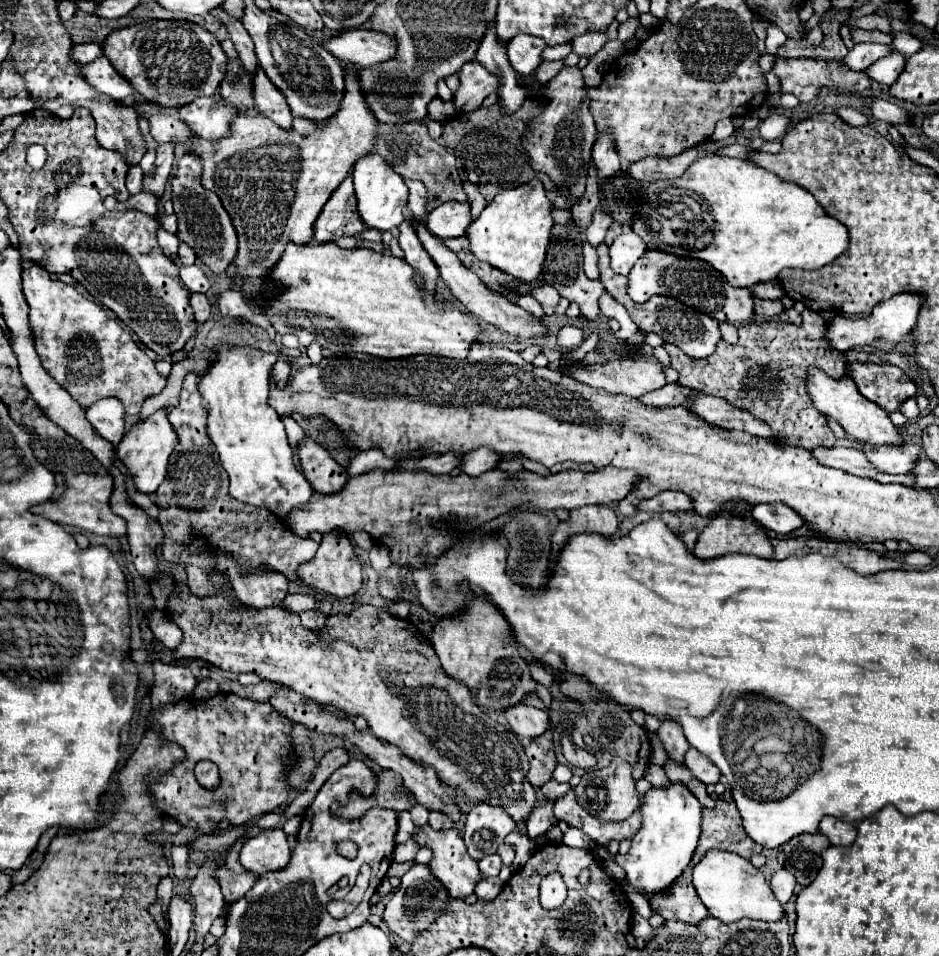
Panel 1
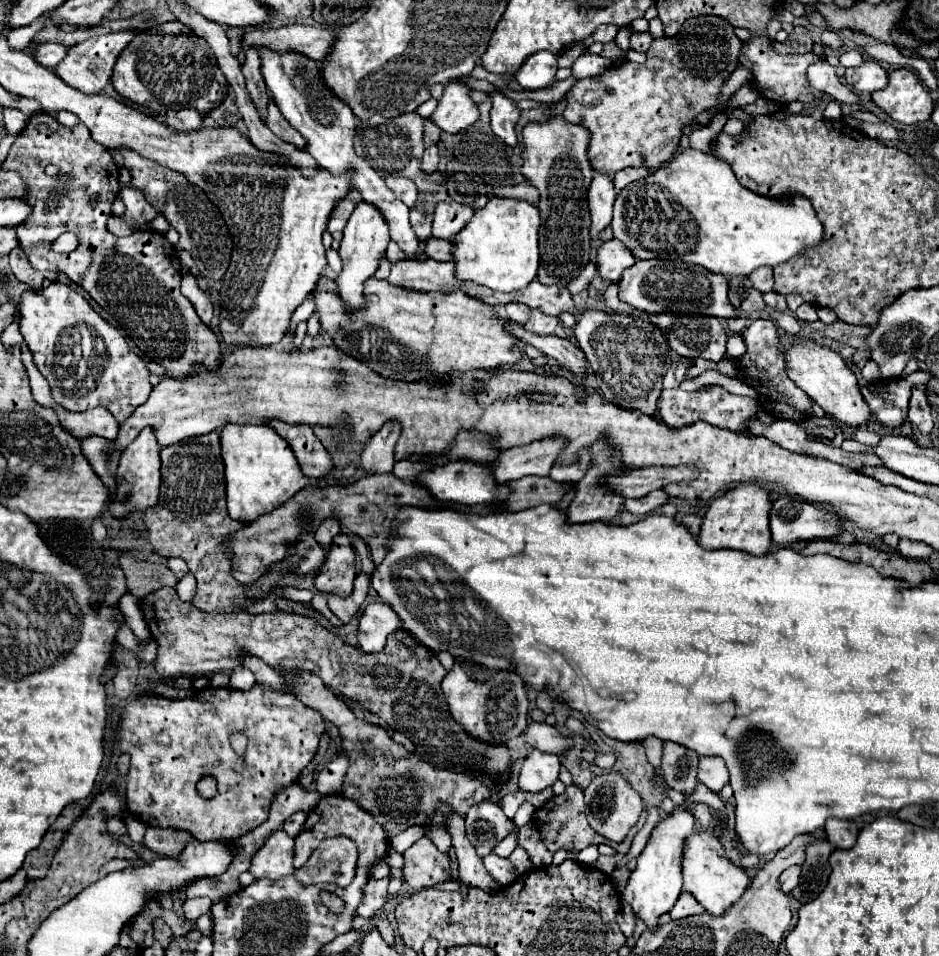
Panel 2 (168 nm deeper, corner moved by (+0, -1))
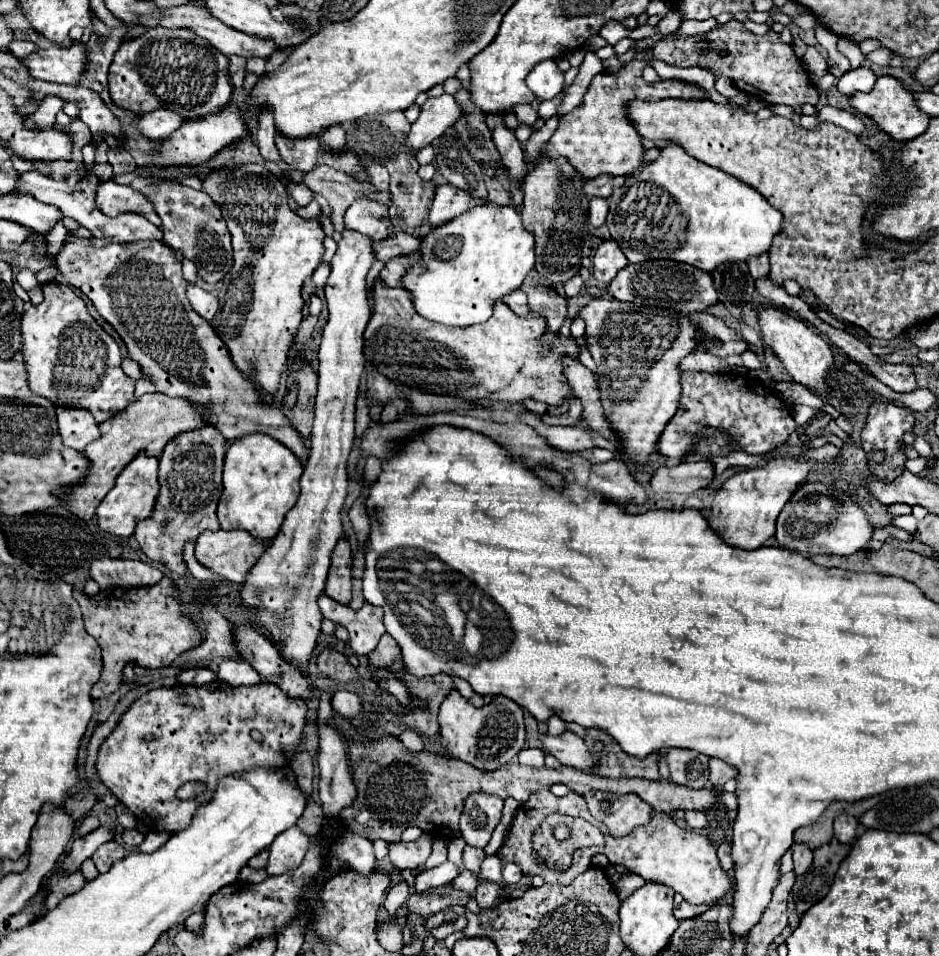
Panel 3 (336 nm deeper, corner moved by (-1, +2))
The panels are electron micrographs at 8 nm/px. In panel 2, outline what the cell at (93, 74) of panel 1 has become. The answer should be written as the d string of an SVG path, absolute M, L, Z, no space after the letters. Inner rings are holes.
M148 25L144 27L136 27L134 31L120 31L120 33L110 33L110 35L100 35L100 37L90 37L78 45L68 47L66 57L54 67L54 73L68 83L74 89L80 89L82 93L100 93L104 89L104 85L110 81L112 77L112 67L118 59L118 53L124 51L128 47L128 43L134 39L136 33L146 31Z

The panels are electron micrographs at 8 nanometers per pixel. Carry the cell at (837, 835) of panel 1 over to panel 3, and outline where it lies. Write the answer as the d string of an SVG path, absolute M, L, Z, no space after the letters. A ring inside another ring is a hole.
M841 814L835 818L835 824L833 824L833 830L835 830L835 838L843 844L849 844L855 840L857 836L857 828L859 828L859 822L855 816L849 816L849 814Z

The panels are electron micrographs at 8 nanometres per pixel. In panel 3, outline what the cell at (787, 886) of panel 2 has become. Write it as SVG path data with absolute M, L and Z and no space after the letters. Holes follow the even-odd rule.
M793 844L791 852L793 852L793 872L803 874L813 862L813 852L801 844Z

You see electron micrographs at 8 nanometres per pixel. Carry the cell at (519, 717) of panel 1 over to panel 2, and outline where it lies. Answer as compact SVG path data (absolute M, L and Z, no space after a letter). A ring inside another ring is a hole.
M530 723L524 737L534 749L542 753L552 753L558 757L574 747L572 737L562 735L556 727L550 727L546 723Z

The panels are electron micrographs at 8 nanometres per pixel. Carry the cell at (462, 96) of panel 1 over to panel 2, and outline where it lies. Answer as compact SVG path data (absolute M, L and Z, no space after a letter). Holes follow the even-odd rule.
M450 83L430 115L430 121L446 133L458 133L478 119L476 103L470 99L470 89L462 83Z

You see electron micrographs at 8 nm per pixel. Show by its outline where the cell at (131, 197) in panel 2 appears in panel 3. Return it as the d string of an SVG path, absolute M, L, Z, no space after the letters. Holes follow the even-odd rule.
M25 172L25 174L19 174L19 178L17 178L15 194L31 194L33 198L37 198L45 204L57 206L63 212L63 216L69 216L69 218L77 220L81 226L89 228L93 232L93 236L97 236L97 238L109 238L109 240L115 240L115 242L161 240L161 230L137 212L123 212L115 218L105 216L95 204L95 188L97 188L97 178L93 174L87 174L87 178L81 178L77 182L77 186L71 188L65 182L55 182L49 176L43 176L39 172Z

